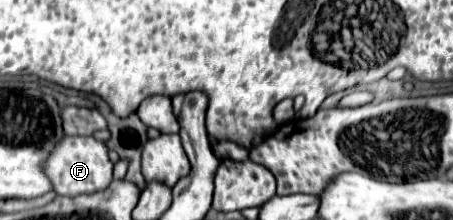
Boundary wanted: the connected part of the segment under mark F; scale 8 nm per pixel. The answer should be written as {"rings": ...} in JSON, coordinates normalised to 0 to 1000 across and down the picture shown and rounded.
{"rings":[[[139,618],[91,764],[99,773],[99,800],[117,827],[117,864],[130,891],[201,882],[236,855],[249,818],[249,736],[241,727],[236,682],[236,655],[214,645],[205,618]]]}

